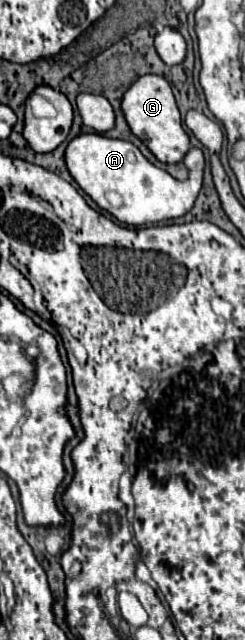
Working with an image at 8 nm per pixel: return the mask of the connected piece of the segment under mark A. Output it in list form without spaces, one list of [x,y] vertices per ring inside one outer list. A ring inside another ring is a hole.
[[[79,134],[73,138],[67,146],[65,162],[81,190],[85,190],[113,218],[129,226],[157,224],[185,216],[193,208],[201,188],[201,180],[197,180],[195,174],[181,182],[169,172],[153,166],[135,144],[113,140],[103,134]]]

